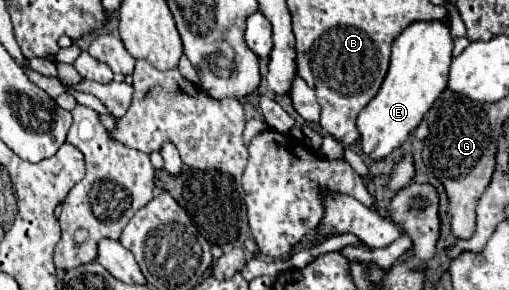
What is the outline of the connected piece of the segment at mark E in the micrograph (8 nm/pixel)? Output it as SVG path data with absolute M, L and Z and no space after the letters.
M446 19L436 21L414 21L406 27L392 43L392 59L386 79L378 95L358 115L360 143L368 157L382 159L400 147L406 137L418 127L424 115L430 111L434 101L448 85L450 61L452 61L454 39Z

